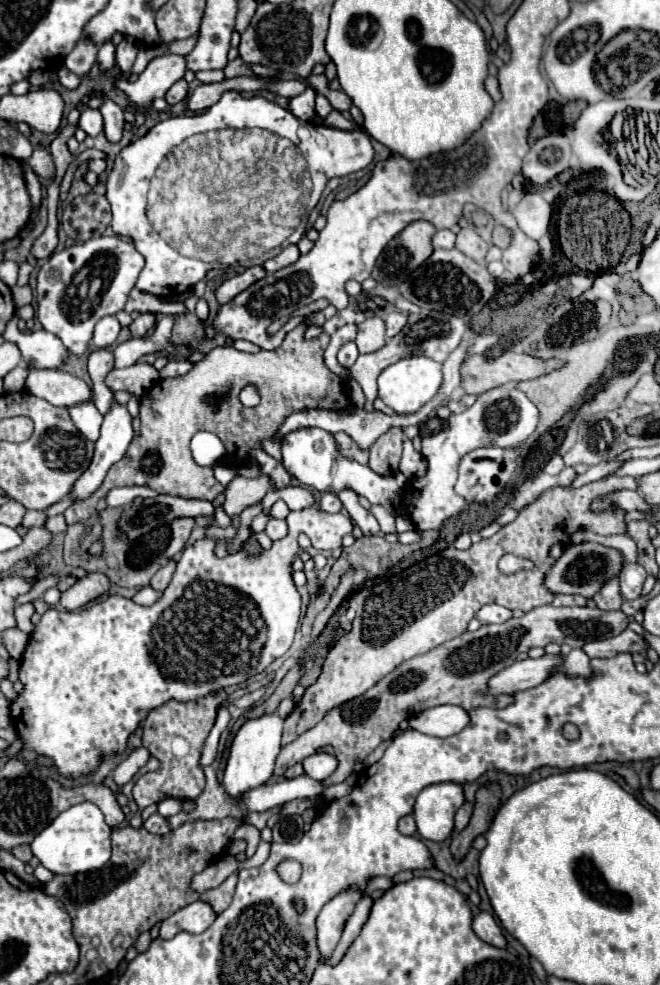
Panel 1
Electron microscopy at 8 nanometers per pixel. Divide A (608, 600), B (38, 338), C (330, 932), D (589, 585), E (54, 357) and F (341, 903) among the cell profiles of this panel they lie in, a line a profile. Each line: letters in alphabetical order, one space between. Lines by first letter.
A
B E
C F
D

